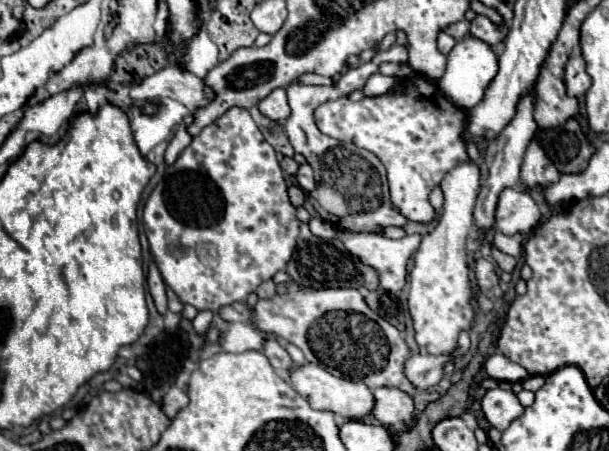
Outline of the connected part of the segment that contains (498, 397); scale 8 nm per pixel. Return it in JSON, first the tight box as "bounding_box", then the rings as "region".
{"bounding_box":[482,388,524,432],"region":[[[504,388],[488,390],[482,400],[482,410],[486,414],[486,420],[500,432],[504,432],[510,426],[510,422],[520,418],[524,412],[516,394]]]}

